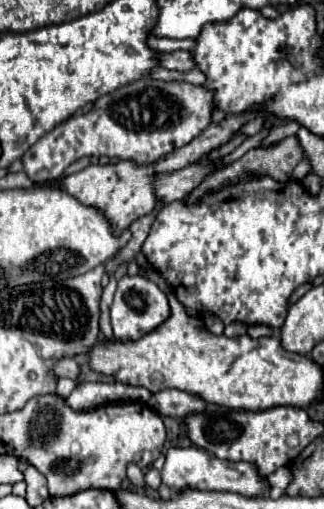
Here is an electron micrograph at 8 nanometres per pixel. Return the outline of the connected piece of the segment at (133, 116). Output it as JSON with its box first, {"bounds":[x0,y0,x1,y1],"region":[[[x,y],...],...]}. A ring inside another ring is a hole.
{"bounds":[25,79,211,183],"region":[[[137,79],[125,87],[99,97],[89,113],[73,115],[41,137],[25,155],[25,173],[33,183],[61,177],[61,173],[81,157],[93,155],[159,155],[191,143],[211,123],[211,91],[179,83]]]}

